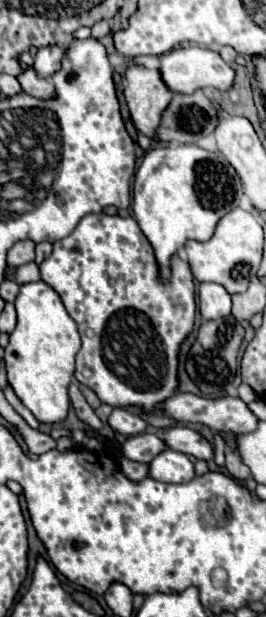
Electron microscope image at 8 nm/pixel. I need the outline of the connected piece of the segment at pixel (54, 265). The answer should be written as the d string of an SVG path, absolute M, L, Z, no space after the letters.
M84 216L70 236L54 242L54 252L40 264L40 276L60 294L68 314L78 324L82 348L76 354L74 376L78 382L92 388L104 404L110 404L112 408L142 406L144 410L152 412L152 404L166 400L178 390L176 356L182 340L194 326L196 314L194 280L190 266L180 260L180 256L172 256L170 260L170 278L160 280L160 266L156 262L152 244L132 216Z

